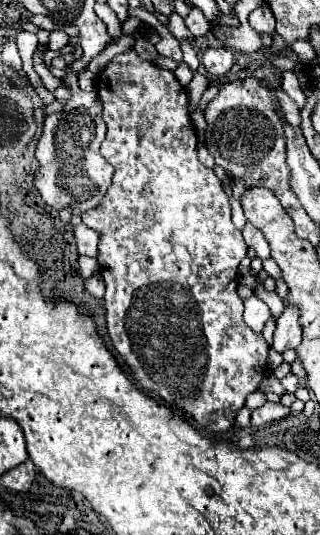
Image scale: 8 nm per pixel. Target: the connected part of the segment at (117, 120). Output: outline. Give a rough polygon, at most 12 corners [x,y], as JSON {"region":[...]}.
{"region":[[118,54],[100,232],[114,348],[224,432],[266,374],[248,246],[188,94]]}

